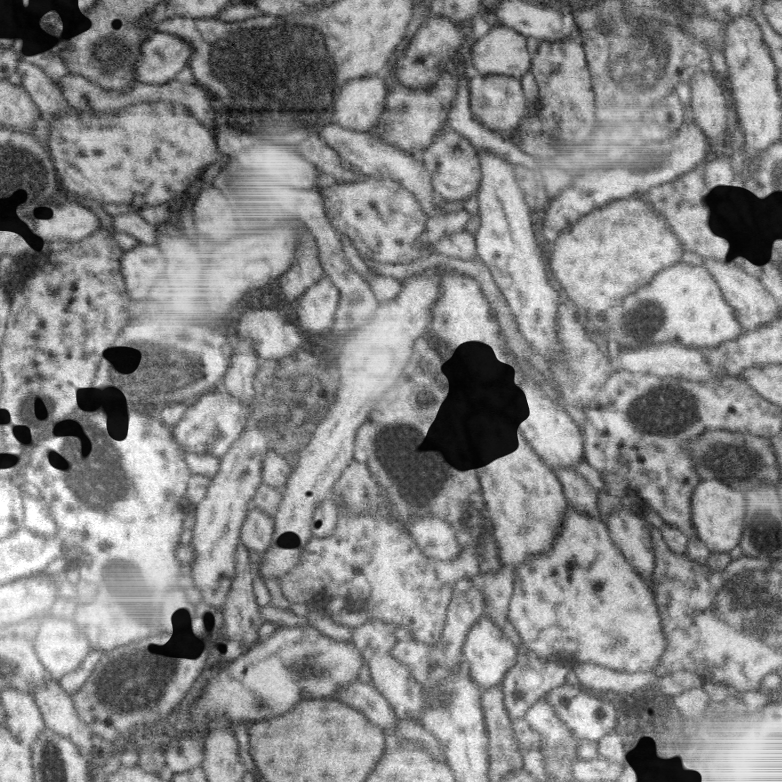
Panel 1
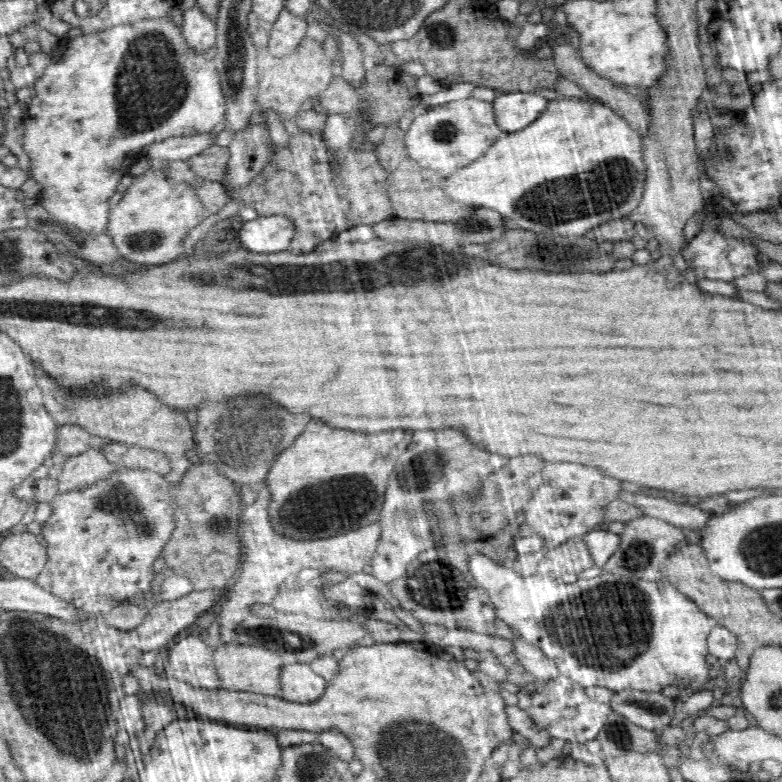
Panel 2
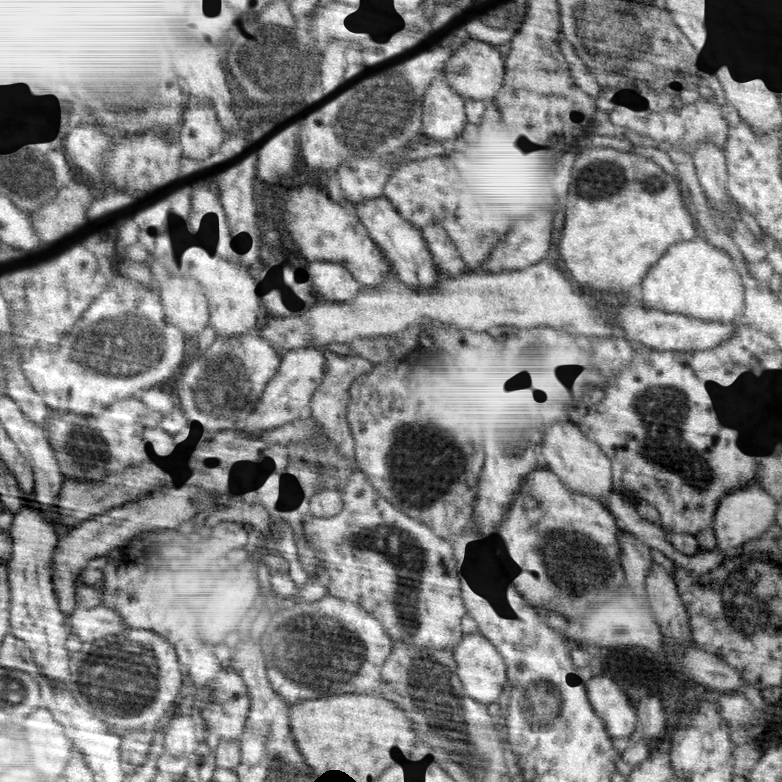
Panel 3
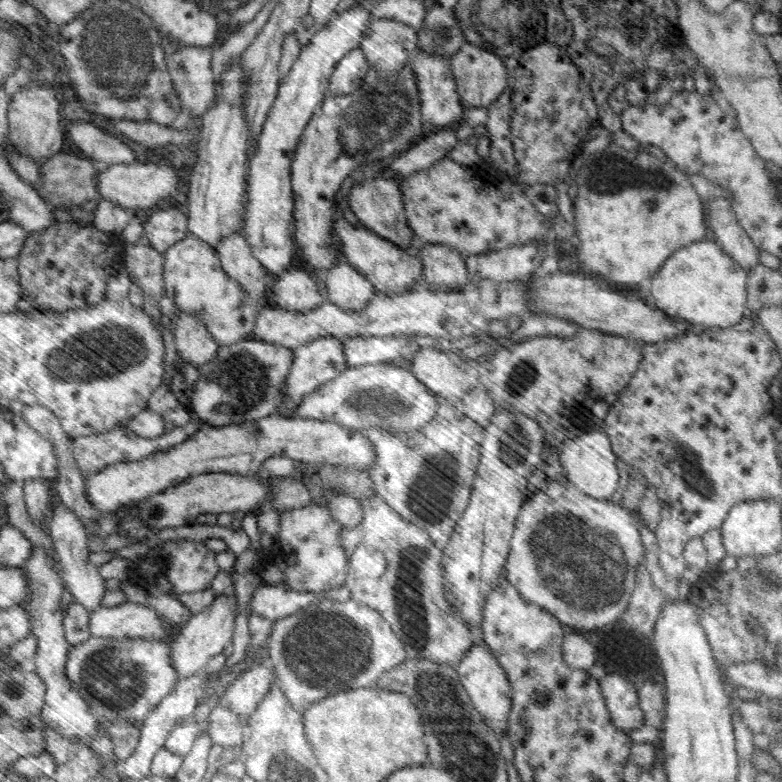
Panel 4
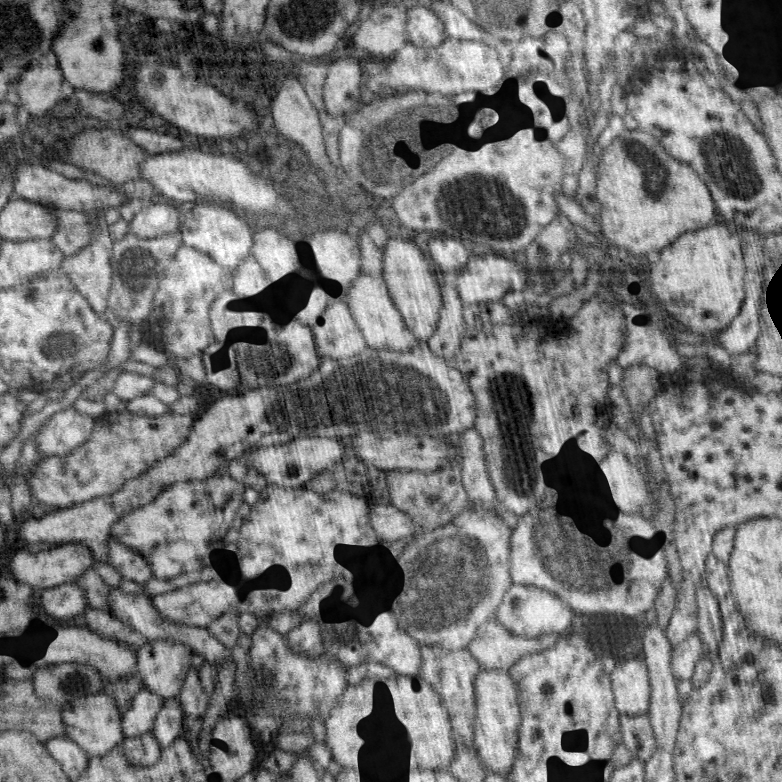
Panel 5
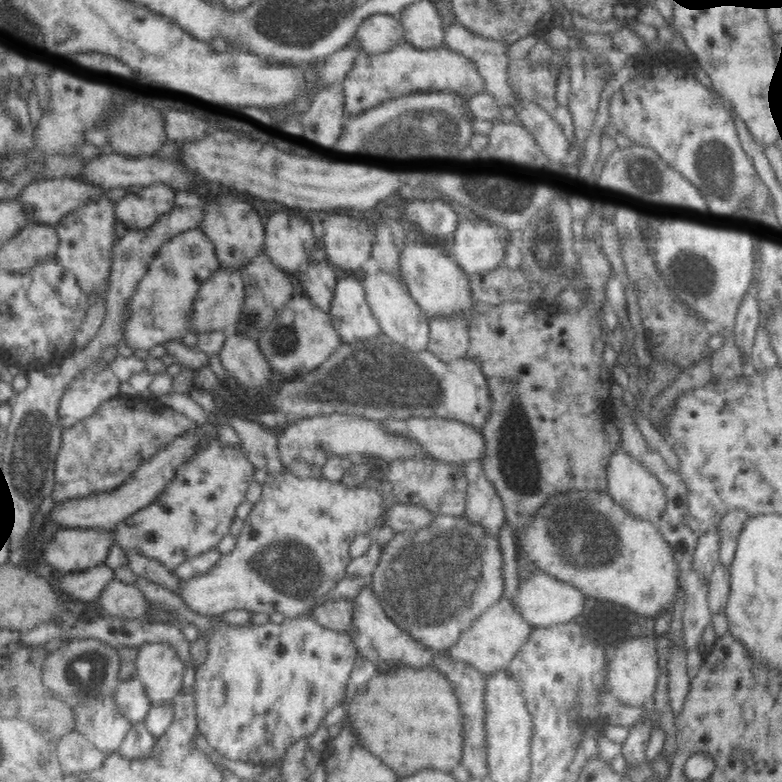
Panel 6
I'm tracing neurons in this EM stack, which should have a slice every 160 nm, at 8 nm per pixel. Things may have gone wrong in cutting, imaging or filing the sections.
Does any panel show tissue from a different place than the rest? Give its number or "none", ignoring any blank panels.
2

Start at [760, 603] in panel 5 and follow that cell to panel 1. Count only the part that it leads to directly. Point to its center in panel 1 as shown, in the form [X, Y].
[718, 513]

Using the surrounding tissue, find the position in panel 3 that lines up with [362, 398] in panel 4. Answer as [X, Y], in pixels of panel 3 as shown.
[357, 389]

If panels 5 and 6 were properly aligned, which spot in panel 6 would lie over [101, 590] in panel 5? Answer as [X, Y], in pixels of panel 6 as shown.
[102, 585]

